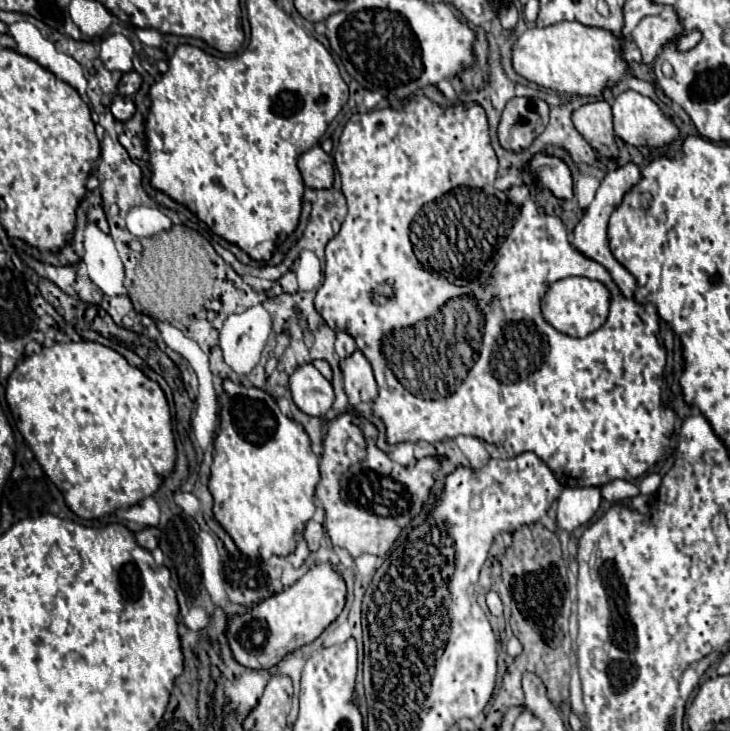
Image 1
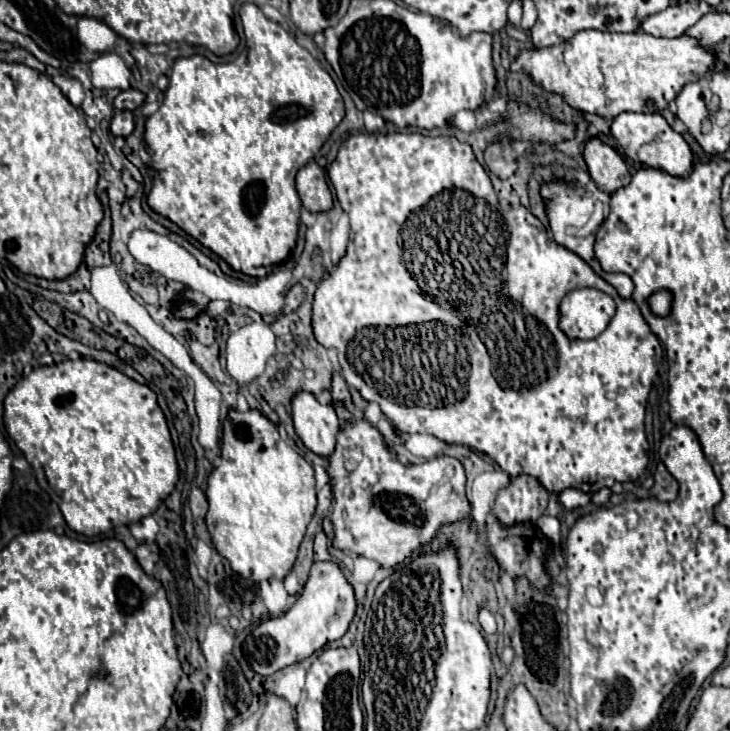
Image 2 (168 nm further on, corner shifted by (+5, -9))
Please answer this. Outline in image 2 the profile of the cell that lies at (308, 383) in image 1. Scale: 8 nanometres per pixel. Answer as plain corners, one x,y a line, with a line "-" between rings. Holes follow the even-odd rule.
299,390
291,398
291,416
297,436
319,456
329,456
335,450
339,420
333,406
317,402
311,392

